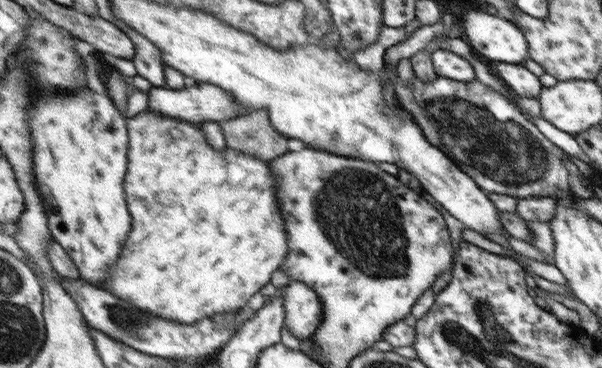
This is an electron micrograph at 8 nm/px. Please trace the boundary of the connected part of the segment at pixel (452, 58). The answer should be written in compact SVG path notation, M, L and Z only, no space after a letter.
M440 48L435 50L432 53L432 62L437 76L464 83L476 80L471 63L467 59L451 53L451 51L441 50Z

